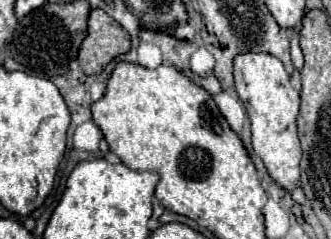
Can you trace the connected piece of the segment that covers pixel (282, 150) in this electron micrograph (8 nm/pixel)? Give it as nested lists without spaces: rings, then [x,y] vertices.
[[[239,54],[235,58],[235,86],[251,120],[251,140],[255,154],[263,160],[269,176],[283,190],[295,190],[301,162],[301,146],[295,124],[299,112],[299,92],[289,84],[289,74],[285,72],[281,60],[271,54]]]

